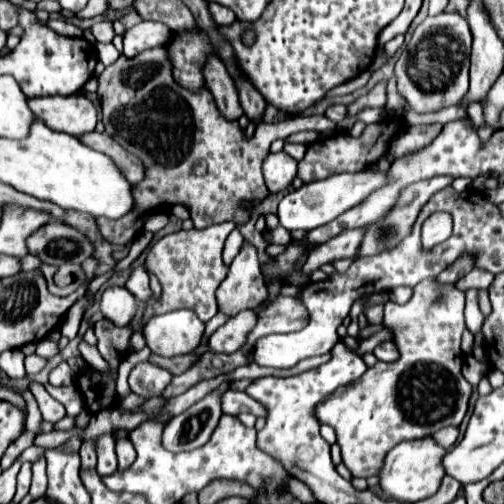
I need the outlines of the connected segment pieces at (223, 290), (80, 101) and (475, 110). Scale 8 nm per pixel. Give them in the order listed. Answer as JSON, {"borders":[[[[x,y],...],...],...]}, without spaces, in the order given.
{"borders":[[[[245,242],[239,256],[229,266],[227,278],[217,288],[219,312],[235,316],[241,310],[255,310],[267,302],[269,292],[259,268],[259,256],[255,248]]],[[[83,94],[29,98],[27,106],[33,116],[43,120],[51,130],[65,132],[71,136],[93,132],[97,124],[95,106]]],[[[473,102],[469,104],[466,111],[473,121],[474,126],[479,129],[485,125],[483,116],[483,106],[481,102]]]]}

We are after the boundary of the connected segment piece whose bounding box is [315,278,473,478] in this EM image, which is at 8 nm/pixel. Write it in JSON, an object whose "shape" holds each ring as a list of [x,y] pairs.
{"shape":[[[429,278],[413,294],[423,298],[423,308],[421,300],[413,298],[413,304],[407,306],[387,302],[383,314],[383,326],[391,330],[395,344],[401,346],[401,358],[393,364],[377,361],[355,384],[337,388],[315,408],[319,424],[333,424],[343,462],[353,476],[377,476],[393,446],[403,440],[431,436],[445,426],[457,426],[469,408],[473,388],[461,374],[463,292],[453,284],[439,284]]]}

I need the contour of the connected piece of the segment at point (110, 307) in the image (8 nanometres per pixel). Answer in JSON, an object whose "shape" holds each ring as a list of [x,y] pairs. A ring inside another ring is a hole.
{"shape":[[[111,286],[103,292],[101,312],[113,324],[127,326],[127,324],[131,324],[131,320],[137,314],[137,300],[133,294],[129,294],[127,288]]]}

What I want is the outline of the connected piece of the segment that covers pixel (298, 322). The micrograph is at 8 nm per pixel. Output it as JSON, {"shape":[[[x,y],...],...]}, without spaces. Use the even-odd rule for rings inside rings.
{"shape":[[[279,296],[273,304],[257,310],[257,326],[249,334],[249,344],[273,332],[297,332],[309,324],[309,312],[299,296]]]}

